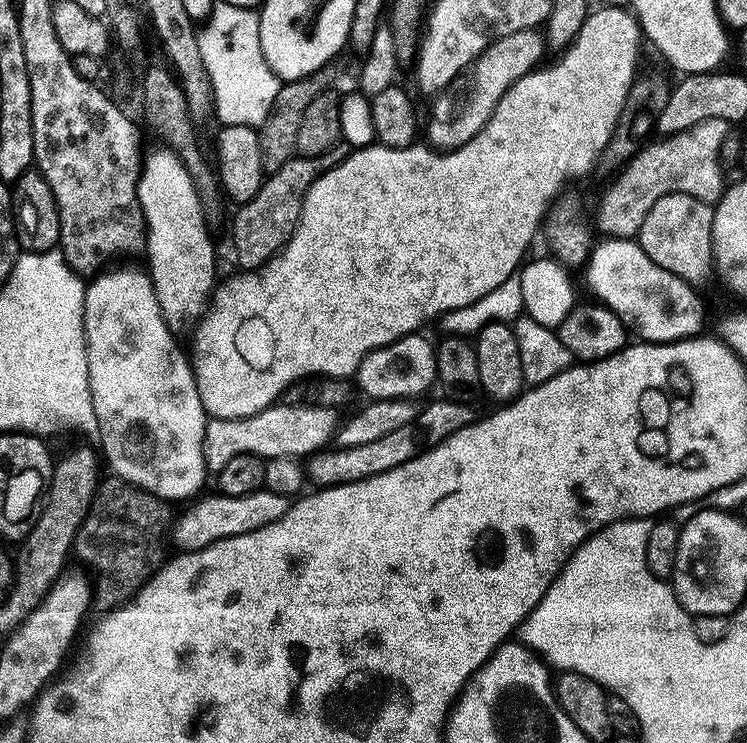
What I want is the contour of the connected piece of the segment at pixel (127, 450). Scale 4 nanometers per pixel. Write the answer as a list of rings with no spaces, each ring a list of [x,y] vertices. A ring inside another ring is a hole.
[[[143,267],[115,268],[108,270],[113,272],[105,271],[97,275],[87,285],[84,294],[88,373],[94,410],[100,423],[98,439],[104,443],[103,459],[107,467],[108,464],[112,467],[111,475],[115,479],[124,480],[135,488],[143,488],[160,500],[195,501],[203,493],[200,491],[210,477],[208,460],[204,454],[204,439],[208,436],[210,417],[204,409],[197,373],[189,357],[188,360],[184,357],[176,341],[177,333],[164,320],[151,275]]]

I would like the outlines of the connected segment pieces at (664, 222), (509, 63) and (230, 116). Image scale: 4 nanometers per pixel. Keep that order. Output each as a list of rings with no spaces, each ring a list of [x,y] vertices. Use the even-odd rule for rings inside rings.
[[[670,194],[654,206],[650,217],[652,241],[648,244],[647,259],[661,268],[661,273],[701,286],[714,276],[714,250],[712,249],[712,223],[716,213],[713,205],[698,202],[686,194]]]
[[[543,31],[519,32],[507,36],[486,49],[471,69],[472,89],[460,109],[440,108],[428,124],[427,143],[437,150],[465,148],[475,136],[490,122],[498,110],[498,102],[520,81],[523,76],[537,71],[540,59],[546,53],[546,36]],[[537,63],[537,64],[536,64]]]
[[[226,2],[217,3],[199,38],[202,62],[216,99],[217,121],[224,126],[259,129],[270,118],[282,87],[282,81],[266,62],[266,54],[262,54],[259,11],[230,6]]]

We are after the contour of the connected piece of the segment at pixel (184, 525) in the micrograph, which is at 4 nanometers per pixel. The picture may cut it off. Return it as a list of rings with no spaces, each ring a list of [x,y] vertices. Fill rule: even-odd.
[[[267,490],[255,492],[249,496],[226,496],[215,494],[209,500],[200,498],[191,505],[192,508],[174,526],[176,544],[181,553],[200,552],[204,548],[214,546],[226,538],[238,538],[242,534],[257,532],[279,522],[288,513],[290,500],[287,496],[279,496]]]

